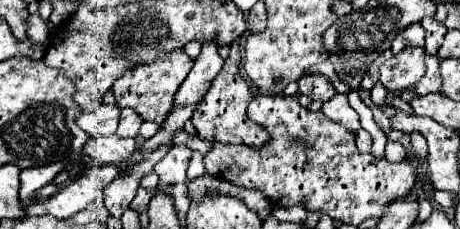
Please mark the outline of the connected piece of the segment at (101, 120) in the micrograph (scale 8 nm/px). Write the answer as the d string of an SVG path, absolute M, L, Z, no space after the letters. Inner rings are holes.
M102 104L98 110L90 114L82 114L78 118L78 126L88 134L88 136L108 136L114 134L118 128L120 120L120 108L116 104Z

